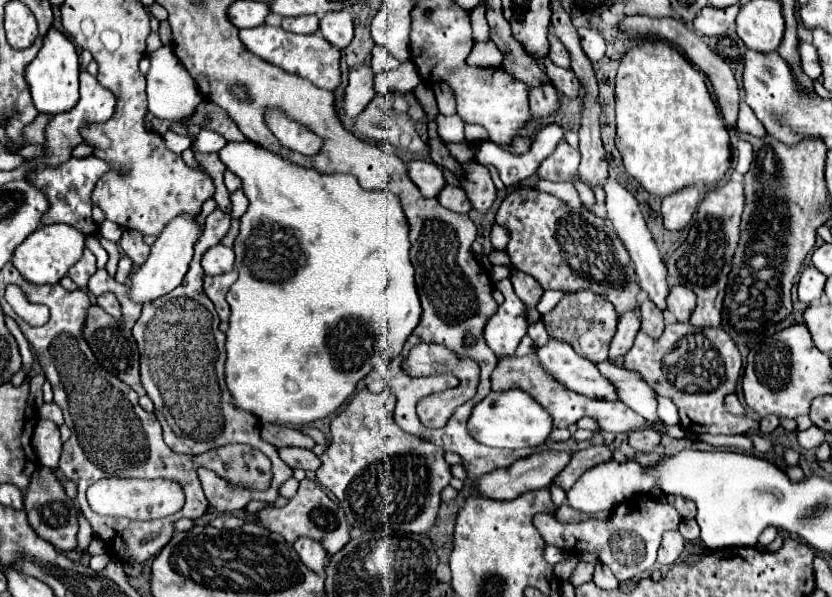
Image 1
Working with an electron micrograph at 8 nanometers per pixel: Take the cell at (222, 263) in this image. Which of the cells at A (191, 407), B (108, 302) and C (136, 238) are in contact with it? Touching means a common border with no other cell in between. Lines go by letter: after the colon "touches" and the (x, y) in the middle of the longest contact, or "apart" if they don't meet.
A: touches (203, 255)
B: apart
C: apart

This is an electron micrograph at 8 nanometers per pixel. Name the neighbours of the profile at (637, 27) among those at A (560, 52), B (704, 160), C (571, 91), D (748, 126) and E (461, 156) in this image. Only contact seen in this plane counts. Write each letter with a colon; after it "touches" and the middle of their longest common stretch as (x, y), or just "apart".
A: apart
B: touches (688, 59)
C: apart
D: touches (738, 112)
E: apart

